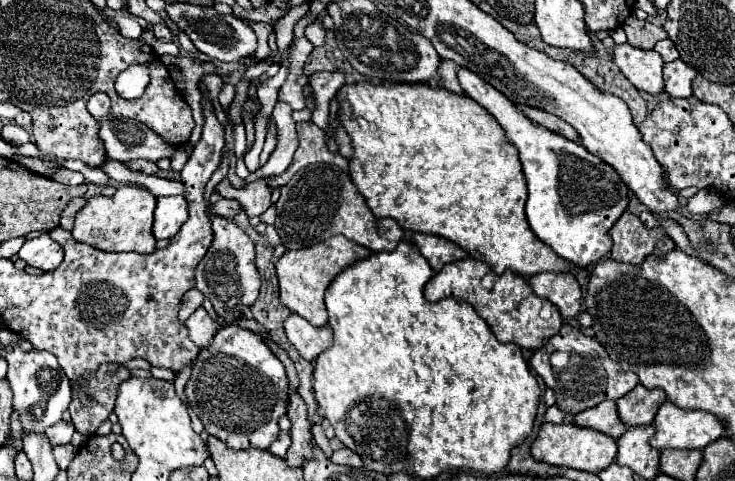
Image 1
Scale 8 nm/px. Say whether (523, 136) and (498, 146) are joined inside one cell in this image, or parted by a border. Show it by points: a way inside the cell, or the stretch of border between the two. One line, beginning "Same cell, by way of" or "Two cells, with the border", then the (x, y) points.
Two cells, with the border (472, 99), (495, 117), (499, 126), (505, 131), (507, 140), (517, 148), (523, 174), (527, 181), (528, 193)

